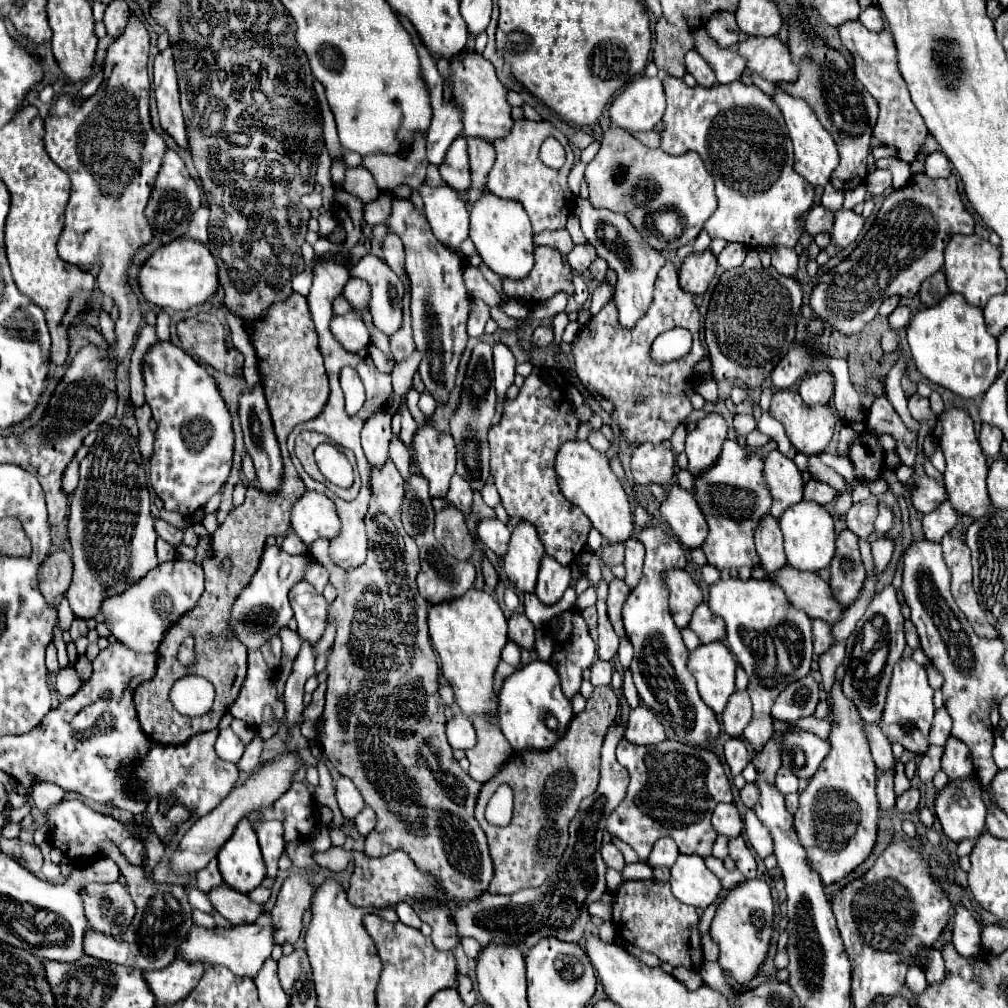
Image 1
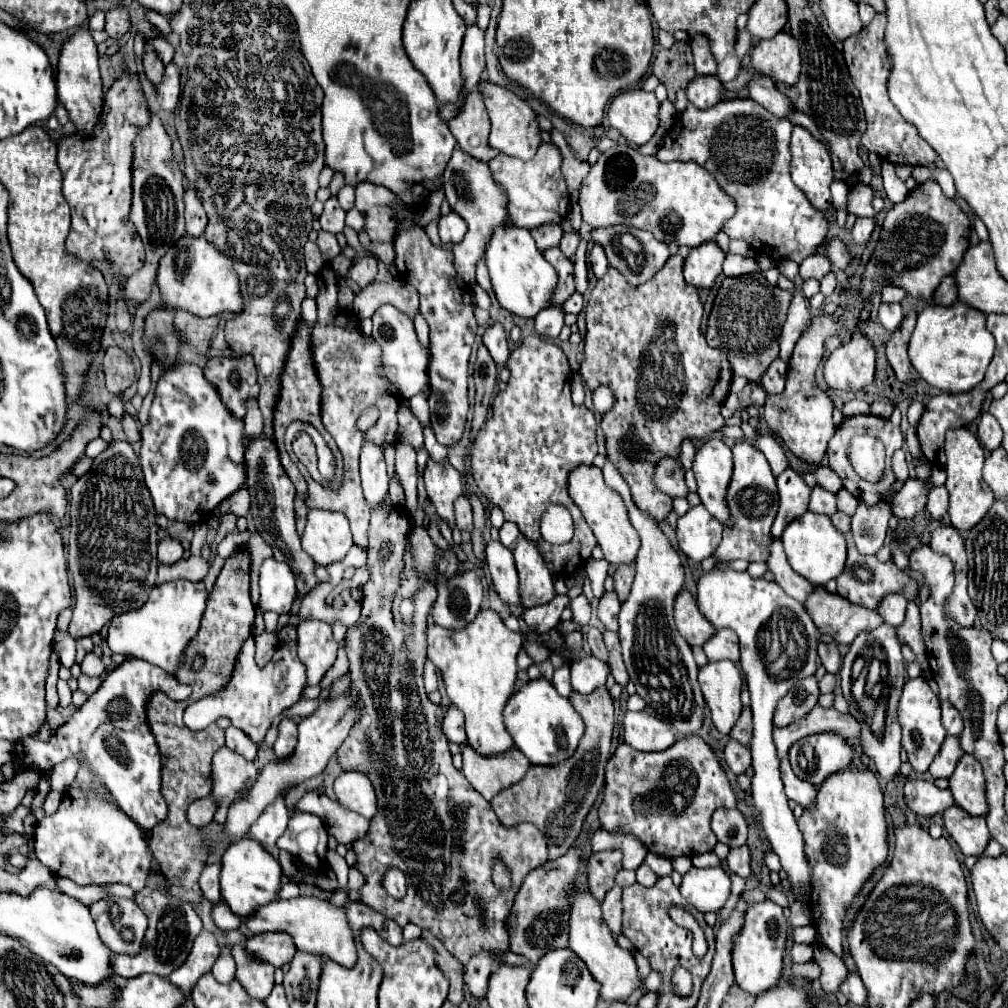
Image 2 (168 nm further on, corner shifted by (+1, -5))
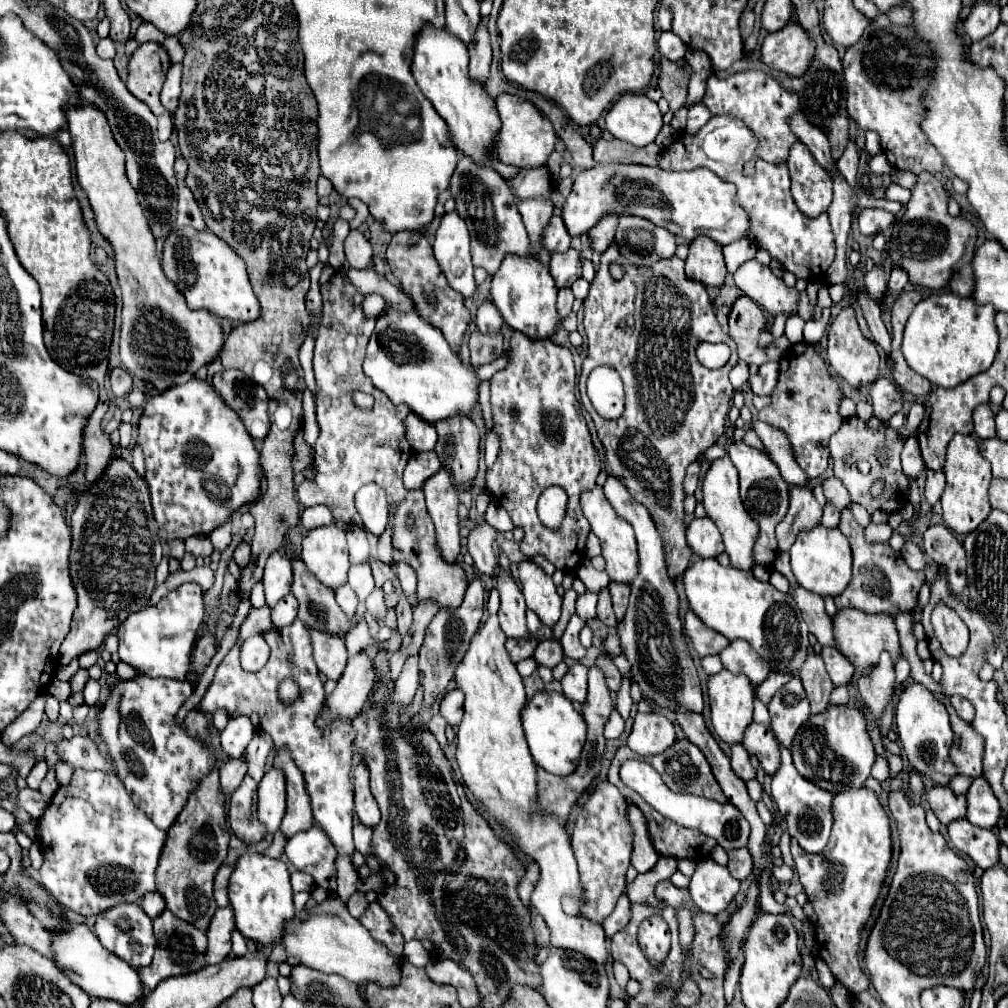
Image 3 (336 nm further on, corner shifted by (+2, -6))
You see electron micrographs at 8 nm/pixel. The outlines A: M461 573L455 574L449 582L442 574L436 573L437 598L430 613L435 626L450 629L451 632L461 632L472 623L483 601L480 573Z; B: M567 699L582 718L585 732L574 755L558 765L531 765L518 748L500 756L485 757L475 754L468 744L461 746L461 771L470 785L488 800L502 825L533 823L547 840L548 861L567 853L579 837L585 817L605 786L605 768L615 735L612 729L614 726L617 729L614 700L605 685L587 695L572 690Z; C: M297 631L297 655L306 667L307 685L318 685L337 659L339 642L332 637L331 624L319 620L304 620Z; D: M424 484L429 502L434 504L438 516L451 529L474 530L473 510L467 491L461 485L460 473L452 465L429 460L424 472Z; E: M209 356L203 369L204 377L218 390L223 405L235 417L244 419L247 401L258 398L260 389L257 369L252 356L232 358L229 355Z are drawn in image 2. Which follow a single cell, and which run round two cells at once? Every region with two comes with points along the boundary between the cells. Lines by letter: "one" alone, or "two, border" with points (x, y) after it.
A: one
B: two, border (530, 764), (520, 780), (503, 788), (488, 801)
C: one
D: two, border (465, 494), (463, 493), (453, 505), (456, 526)
E: one

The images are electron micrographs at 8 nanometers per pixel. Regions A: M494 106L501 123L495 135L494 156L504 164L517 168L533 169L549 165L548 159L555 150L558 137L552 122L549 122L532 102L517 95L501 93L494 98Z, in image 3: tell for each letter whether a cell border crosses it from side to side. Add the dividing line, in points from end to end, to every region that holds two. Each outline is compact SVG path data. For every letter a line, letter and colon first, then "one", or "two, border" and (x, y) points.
A: one

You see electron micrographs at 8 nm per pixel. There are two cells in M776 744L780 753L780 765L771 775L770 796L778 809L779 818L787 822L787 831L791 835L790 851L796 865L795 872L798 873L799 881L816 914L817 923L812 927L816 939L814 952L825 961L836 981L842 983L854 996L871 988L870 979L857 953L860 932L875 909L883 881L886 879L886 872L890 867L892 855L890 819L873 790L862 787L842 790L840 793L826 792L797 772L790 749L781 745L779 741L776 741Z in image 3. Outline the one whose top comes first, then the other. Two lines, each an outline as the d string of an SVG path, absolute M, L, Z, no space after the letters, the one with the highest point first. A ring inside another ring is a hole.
M776 741L780 753L778 770L771 775L771 797L778 809L779 818L787 822L787 831L799 841L801 849L811 854L823 852L828 845L832 830L832 800L834 793L829 793L809 782L797 772L790 749Z
M869 788L846 789L840 793L834 793L832 816L832 830L828 845L823 852L811 854L804 851L801 849L799 841L793 837L790 840L790 851L795 860L795 872L798 873L799 881L801 881L803 890L813 905L814 914L816 914L817 923L812 927L816 939L814 952L825 961L836 981L842 983L846 990L849 990L850 994L854 996L871 988L870 979L863 964L859 961L857 953L860 932L867 923L867 919L872 915L872 910L875 909L882 884L884 884L883 881L886 879L886 872L890 867L892 831L890 819L881 807L879 797Z

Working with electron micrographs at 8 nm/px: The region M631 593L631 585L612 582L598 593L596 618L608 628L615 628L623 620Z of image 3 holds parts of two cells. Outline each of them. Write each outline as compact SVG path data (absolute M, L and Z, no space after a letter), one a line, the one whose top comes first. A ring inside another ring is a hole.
M612 582L608 586L612 599L612 606L617 620L623 620L631 593L631 585L625 583Z
M603 588L603 590L598 593L596 618L608 628L615 628L615 626L618 625L618 620L617 617L615 617L612 599L608 588Z

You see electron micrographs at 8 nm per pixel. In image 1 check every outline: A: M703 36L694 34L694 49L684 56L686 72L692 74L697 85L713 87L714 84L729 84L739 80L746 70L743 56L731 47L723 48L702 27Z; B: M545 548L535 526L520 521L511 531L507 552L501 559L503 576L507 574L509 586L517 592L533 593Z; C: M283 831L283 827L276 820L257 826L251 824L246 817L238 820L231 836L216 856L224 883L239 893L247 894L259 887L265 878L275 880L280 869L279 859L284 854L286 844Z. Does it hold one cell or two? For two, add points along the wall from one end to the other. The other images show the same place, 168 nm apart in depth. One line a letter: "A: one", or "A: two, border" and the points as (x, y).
A: two, border (693, 49), (710, 67), (718, 82)
B: one
C: two, border (255, 826), (254, 830), (258, 848), (262, 855), (266, 877)

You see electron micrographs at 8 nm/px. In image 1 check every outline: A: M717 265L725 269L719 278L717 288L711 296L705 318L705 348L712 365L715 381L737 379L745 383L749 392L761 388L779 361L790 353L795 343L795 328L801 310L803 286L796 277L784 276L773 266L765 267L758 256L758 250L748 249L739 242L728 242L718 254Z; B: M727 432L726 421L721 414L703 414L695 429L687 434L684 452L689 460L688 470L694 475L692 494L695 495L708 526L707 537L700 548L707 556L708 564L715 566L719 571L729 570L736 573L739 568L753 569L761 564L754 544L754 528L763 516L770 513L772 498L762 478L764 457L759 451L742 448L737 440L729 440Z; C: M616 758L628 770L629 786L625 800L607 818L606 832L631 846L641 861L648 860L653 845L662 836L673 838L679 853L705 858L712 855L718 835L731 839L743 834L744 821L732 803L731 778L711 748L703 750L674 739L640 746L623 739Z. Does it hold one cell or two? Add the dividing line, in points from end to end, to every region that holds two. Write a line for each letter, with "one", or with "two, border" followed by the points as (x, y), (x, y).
A: two, border (748, 249), (740, 265), (725, 271)
B: two, border (727, 439), (723, 442), (718, 456), (710, 466), (694, 475)
C: two, border (731, 803), (721, 802), (711, 812), (712, 828), (717, 835)

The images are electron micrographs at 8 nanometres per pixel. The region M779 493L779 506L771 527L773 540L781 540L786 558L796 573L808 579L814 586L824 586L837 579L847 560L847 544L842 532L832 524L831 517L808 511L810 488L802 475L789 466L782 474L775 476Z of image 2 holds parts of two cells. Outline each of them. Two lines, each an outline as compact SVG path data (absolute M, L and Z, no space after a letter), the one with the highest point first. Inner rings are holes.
M789 466L782 474L775 476L779 493L779 506L771 527L773 540L781 540L784 528L791 521L808 512L812 488L803 480L802 475Z
M808 511L784 528L781 542L792 569L814 586L824 586L844 571L847 544L842 532L832 524L831 517Z

